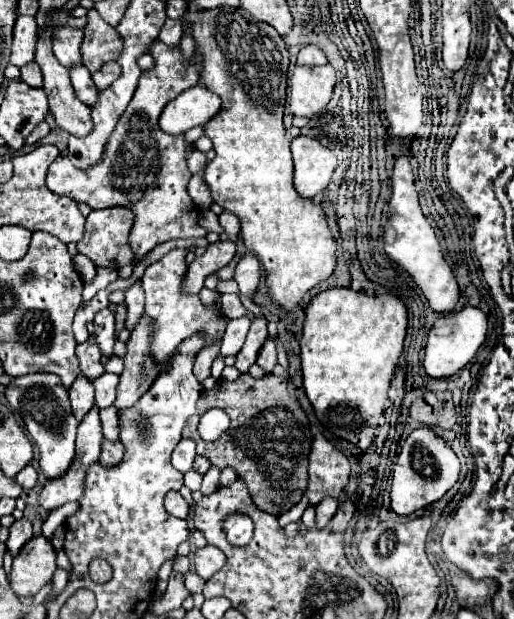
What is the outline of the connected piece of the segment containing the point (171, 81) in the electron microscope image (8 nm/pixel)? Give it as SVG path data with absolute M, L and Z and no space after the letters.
M161 40L151 46L151 56L155 58L155 68L143 72L133 100L107 140L101 162L89 170L75 170L67 156L59 156L46 176L46 186L51 192L85 202L91 208L129 208L135 214L129 234L129 246L135 260L149 254L157 244L177 238L201 238L207 234L207 230L199 226L199 210L187 194L191 172L185 156L193 146L187 144L183 136L165 134L157 124L167 102L171 102L185 88L199 84L201 58L193 56L191 62L185 62L179 48L169 48Z

